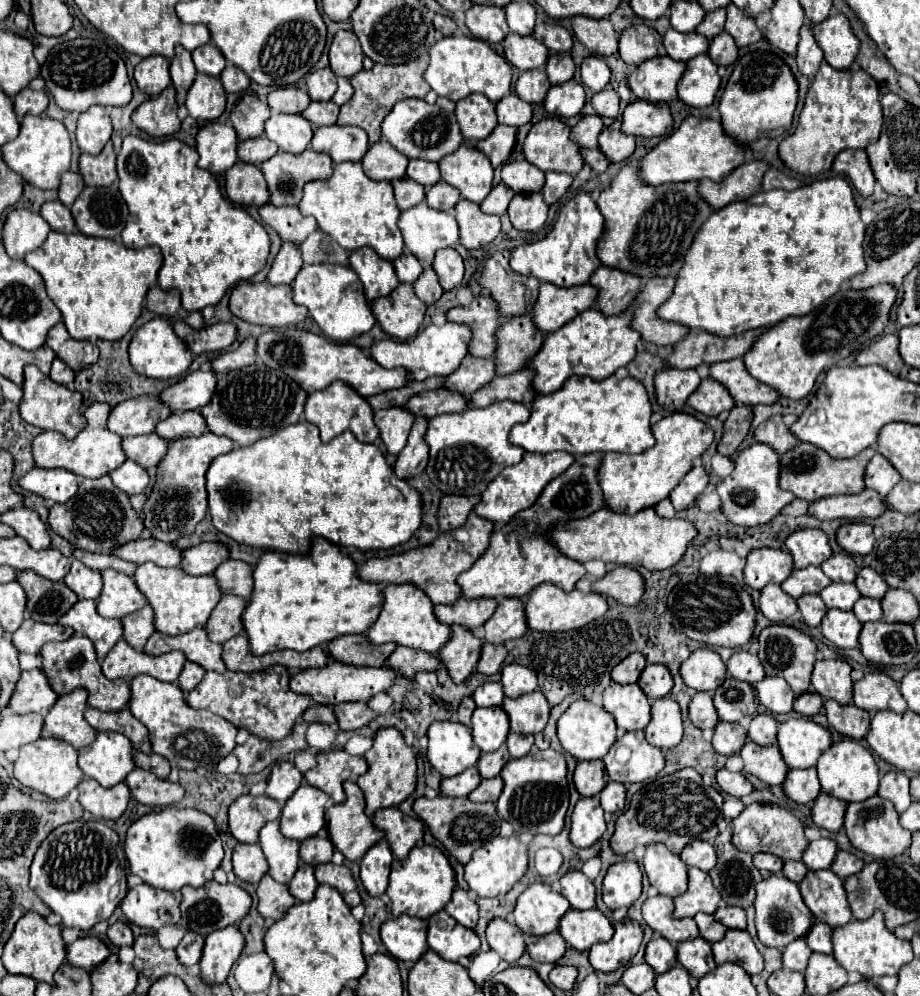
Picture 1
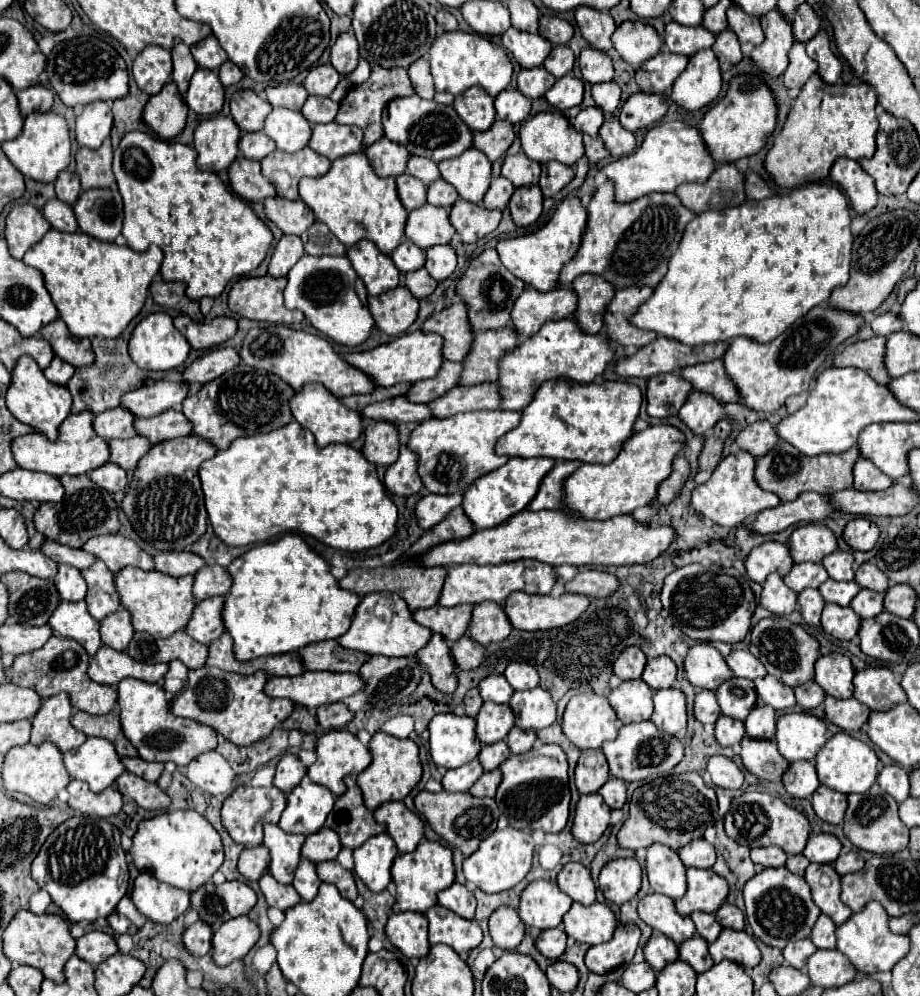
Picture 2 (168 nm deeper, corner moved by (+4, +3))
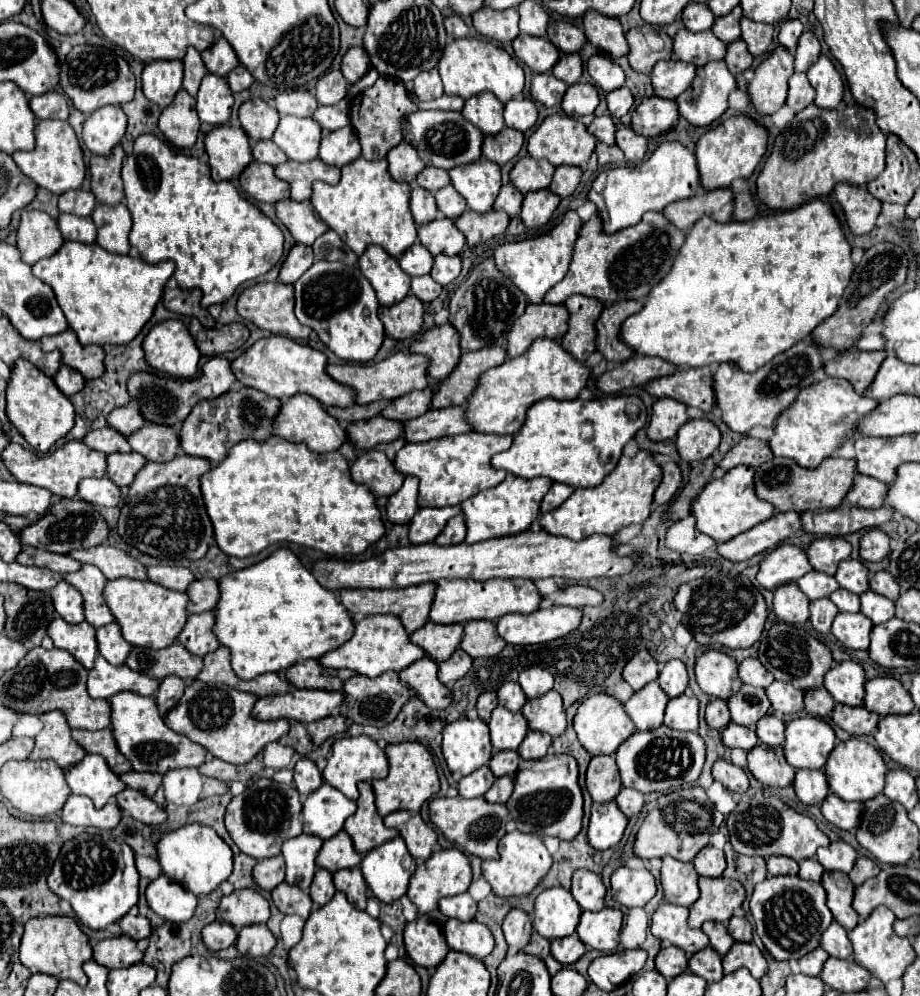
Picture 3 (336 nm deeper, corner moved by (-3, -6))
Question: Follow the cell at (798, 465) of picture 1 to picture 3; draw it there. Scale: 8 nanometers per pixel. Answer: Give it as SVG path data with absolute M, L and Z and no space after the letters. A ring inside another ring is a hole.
M771 458L755 468L755 492L761 500L775 506L777 512L805 512L819 508L837 508L849 492L855 478L855 460L825 458L817 468L801 468L789 458Z

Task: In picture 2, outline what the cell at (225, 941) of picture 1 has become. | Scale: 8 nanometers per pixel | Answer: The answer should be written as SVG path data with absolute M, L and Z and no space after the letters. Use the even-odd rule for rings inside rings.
M236 917L222 923L212 937L212 959L216 965L224 967L232 961L242 959L258 941L260 931L248 917Z

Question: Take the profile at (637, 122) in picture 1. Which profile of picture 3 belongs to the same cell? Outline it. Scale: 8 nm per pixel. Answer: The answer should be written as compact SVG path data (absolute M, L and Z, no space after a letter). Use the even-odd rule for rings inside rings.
M659 96L643 98L631 116L631 128L641 136L659 136L669 132L679 120L675 100L665 100Z

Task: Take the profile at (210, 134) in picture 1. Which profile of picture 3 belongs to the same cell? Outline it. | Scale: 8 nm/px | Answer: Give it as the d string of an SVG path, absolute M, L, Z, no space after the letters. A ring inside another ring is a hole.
M233 126L213 128L205 138L205 152L209 156L211 176L215 182L231 180L253 160L245 130Z

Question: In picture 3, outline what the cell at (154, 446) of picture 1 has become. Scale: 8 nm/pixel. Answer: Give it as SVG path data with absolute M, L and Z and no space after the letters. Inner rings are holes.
M135 452L109 454L107 456L107 478L113 480L119 488L129 486L145 462L147 460Z

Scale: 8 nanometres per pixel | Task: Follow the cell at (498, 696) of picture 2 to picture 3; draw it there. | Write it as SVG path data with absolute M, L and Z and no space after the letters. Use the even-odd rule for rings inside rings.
M505 682L497 694L499 694L499 704L511 712L519 712L527 700L519 682Z

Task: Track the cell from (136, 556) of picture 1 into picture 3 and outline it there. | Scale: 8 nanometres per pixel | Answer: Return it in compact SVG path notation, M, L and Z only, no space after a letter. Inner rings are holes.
M99 544L95 548L87 548L87 550L71 550L71 554L67 554L67 556L75 558L83 564L97 566L105 574L107 580L117 580L117 578L147 580L145 566L111 544Z

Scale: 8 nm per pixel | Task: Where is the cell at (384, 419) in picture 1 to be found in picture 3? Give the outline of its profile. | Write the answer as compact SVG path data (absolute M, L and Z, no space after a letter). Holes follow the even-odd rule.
M367 450L363 456L359 456L351 466L351 478L357 484L365 484L377 498L393 496L405 480L379 450Z

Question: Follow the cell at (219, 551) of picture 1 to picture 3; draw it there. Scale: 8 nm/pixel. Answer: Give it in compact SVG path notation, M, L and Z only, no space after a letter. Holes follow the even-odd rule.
M149 566L147 568L147 578L155 584L161 584L169 590L185 592L187 586L195 580L191 570L181 568L181 566Z

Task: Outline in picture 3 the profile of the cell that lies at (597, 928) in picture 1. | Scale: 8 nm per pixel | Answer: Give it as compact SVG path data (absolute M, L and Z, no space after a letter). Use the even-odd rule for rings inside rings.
M603 908L599 912L583 912L577 934L587 948L601 952L615 952L619 946L619 930L623 924L623 912L615 908Z

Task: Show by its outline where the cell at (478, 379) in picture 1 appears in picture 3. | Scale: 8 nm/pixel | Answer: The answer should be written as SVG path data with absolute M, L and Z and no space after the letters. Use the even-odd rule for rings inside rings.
M427 386L425 390L417 390L417 392L405 394L403 398L393 400L389 406L385 406L385 410L383 410L381 414L383 414L387 420L407 422L407 420L417 418L419 414L425 414L425 412L429 410L431 396L433 396L433 388Z

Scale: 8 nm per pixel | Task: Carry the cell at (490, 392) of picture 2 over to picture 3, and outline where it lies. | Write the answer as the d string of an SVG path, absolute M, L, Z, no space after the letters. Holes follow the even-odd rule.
M449 406L441 410L427 410L427 414L403 424L403 438L405 442L427 442L469 430L465 410L461 406Z

